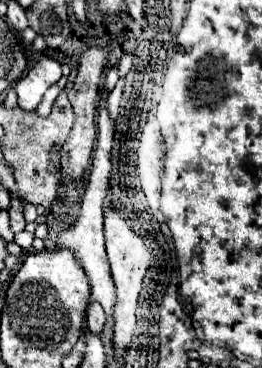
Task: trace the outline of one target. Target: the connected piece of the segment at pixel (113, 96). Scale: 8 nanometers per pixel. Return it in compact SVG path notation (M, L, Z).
M125 77L119 78L114 89L110 92L107 98L108 111L110 114L110 119L112 122L116 122L116 119L119 115L119 107L124 91Z

